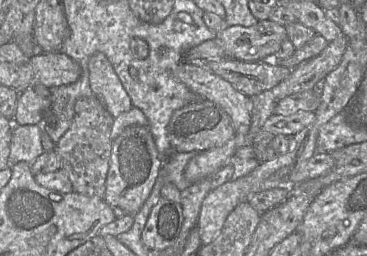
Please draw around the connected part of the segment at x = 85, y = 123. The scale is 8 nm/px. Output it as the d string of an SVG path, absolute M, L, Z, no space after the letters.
M96 96L76 100L70 127L58 140L55 148L61 159L61 169L66 172L72 184L72 192L104 197L114 141L110 136L113 122L113 116Z

